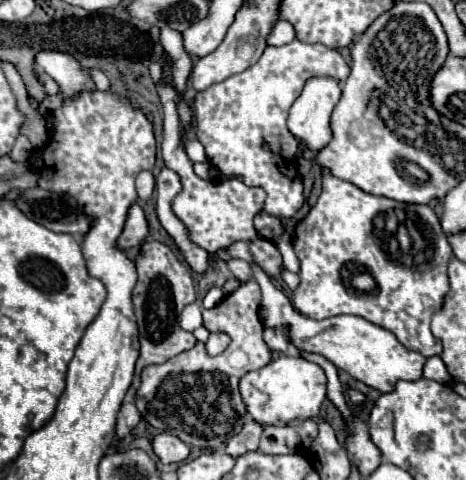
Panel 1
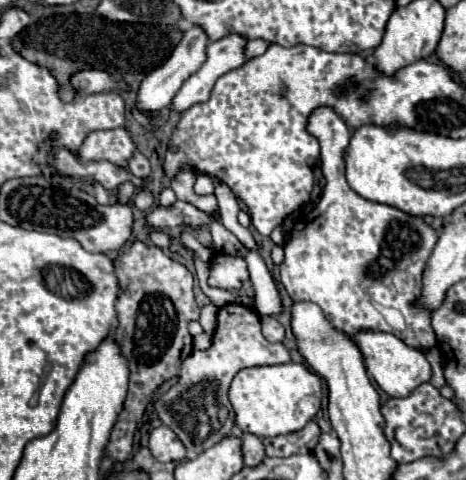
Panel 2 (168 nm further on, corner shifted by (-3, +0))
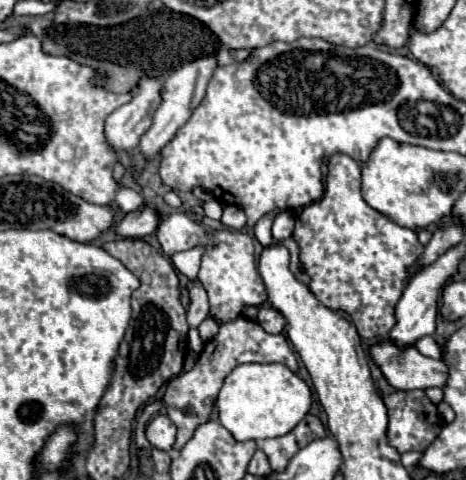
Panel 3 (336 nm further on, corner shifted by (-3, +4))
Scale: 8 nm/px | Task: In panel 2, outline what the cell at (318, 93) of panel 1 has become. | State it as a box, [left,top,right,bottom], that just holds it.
[281,106,437,352]

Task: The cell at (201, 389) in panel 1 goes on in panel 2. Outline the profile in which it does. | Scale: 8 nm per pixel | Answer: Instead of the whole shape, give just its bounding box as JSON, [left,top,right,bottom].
[153,304,289,452]

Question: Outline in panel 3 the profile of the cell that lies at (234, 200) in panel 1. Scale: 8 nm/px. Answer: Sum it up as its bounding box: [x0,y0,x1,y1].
[115,206,159,238]

